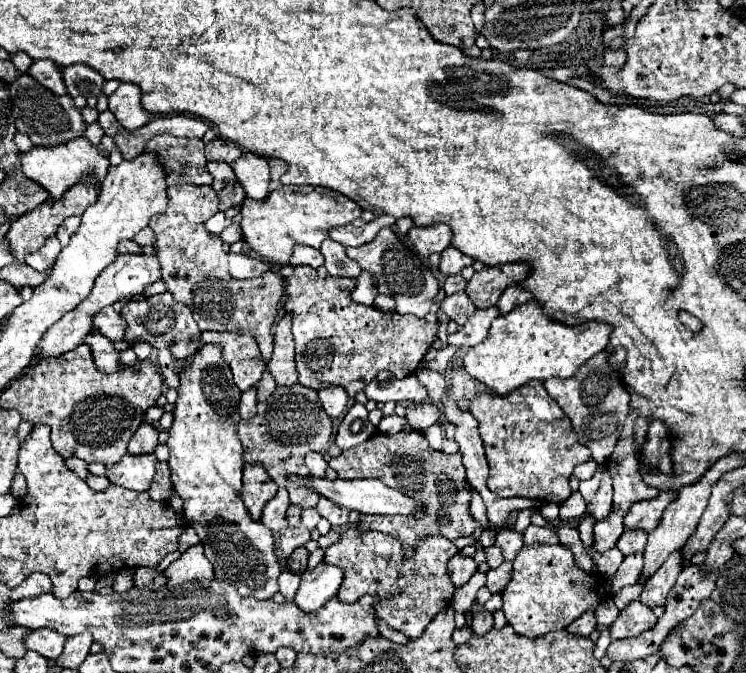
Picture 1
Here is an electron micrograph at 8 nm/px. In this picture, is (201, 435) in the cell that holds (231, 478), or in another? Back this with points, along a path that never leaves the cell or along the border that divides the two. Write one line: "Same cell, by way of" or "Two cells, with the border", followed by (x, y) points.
Same cell, by way of (219, 451)

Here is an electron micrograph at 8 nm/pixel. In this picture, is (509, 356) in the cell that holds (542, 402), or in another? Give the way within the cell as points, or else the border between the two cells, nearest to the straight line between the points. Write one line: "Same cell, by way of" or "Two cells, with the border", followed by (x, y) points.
Two cells, with the border (487, 392), (497, 396), (508, 396), (511, 392), (524, 387), (531, 380), (541, 380), (543, 382)

